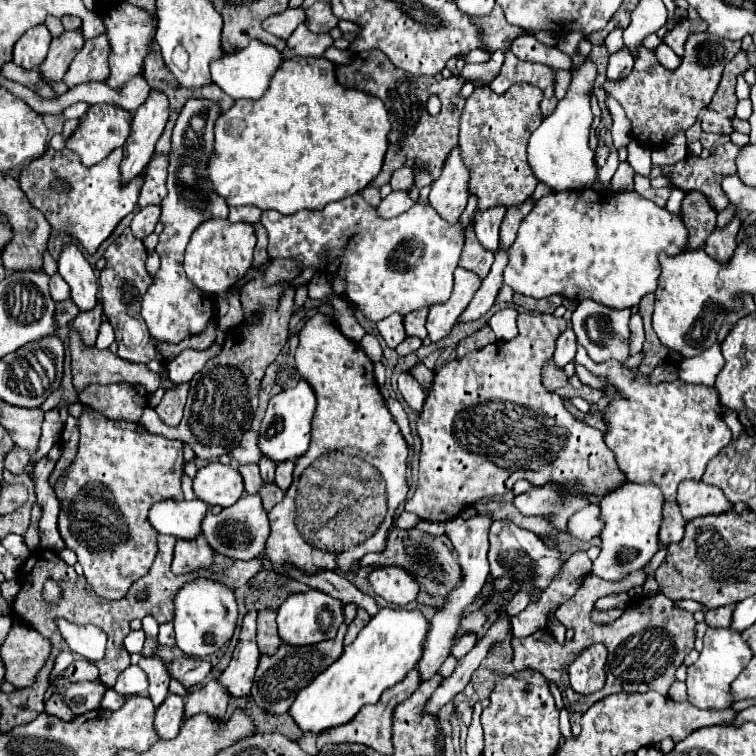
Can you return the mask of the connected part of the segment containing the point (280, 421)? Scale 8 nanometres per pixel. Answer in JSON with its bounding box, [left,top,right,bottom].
[258,380,316,462]

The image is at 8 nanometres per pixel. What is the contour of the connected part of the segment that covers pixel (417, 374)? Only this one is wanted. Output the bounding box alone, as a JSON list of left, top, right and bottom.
[410,364,436,390]

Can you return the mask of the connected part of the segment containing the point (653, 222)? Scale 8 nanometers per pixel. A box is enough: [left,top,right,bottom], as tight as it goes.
[504,188,688,308]

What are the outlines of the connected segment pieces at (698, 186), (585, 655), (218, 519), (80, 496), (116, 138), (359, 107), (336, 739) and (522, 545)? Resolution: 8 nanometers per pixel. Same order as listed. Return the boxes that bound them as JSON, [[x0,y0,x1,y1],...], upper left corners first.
[[664,142,740,212],[570,644,606,694],[202,494,270,560],[54,410,184,600],[66,104,132,166],[208,57,390,214],[320,668,420,754],[488,520,564,616]]

